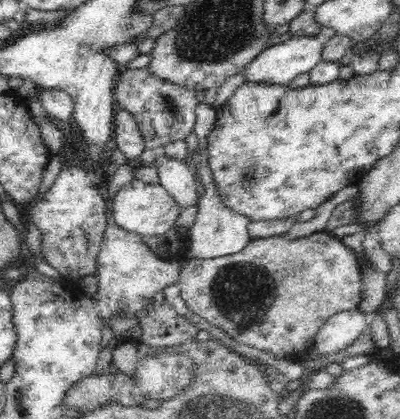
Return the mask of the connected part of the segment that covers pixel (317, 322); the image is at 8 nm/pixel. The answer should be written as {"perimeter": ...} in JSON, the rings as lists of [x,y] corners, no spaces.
{"perimeter":[[[323,231],[315,232],[307,237],[296,240],[289,240],[285,236],[266,237],[263,239],[255,238],[239,251],[239,253],[234,253],[233,255],[211,259],[188,258],[182,263],[179,272],[179,281],[177,281],[176,285],[181,288],[180,293],[184,299],[184,303],[191,311],[197,313],[199,317],[203,317],[203,319],[211,323],[211,325],[223,329],[233,341],[251,345],[251,347],[266,351],[269,355],[274,355],[279,359],[288,359],[289,361],[301,363],[303,357],[305,357],[305,351],[309,349],[309,345],[311,345],[311,341],[315,339],[317,331],[323,327],[323,323],[325,323],[329,317],[335,315],[335,313],[359,308],[362,298],[361,279],[363,279],[363,276],[361,276],[361,268],[361,261],[351,248],[347,247],[337,236],[328,231]]]}

